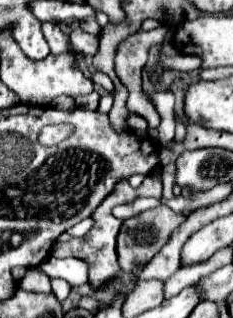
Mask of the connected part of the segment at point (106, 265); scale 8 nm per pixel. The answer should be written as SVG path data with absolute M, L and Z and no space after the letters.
M145 177L143 185L139 189L133 189L127 181L121 181L115 191L111 193L111 197L107 197L97 209L95 209L95 215L93 215L93 227L87 235L79 237L79 239L71 239L67 243L63 241L57 241L51 255L55 257L75 257L75 259L83 259L89 267L89 285L91 289L101 289L105 287L109 281L113 281L117 275L119 275L119 263L117 263L117 233L119 233L119 227L121 227L121 219L113 217L113 207L115 205L121 205L121 203L127 203L127 201L133 201L133 199L139 199L139 197L161 197L161 177Z

